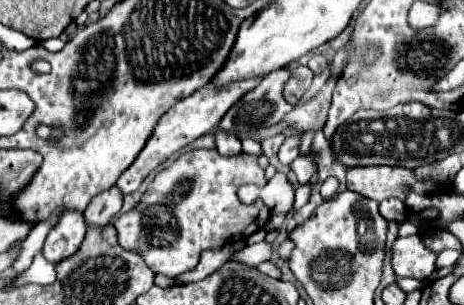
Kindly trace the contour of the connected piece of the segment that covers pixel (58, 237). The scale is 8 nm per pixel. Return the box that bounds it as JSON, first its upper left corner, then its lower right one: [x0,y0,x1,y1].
[41,211,87,265]

